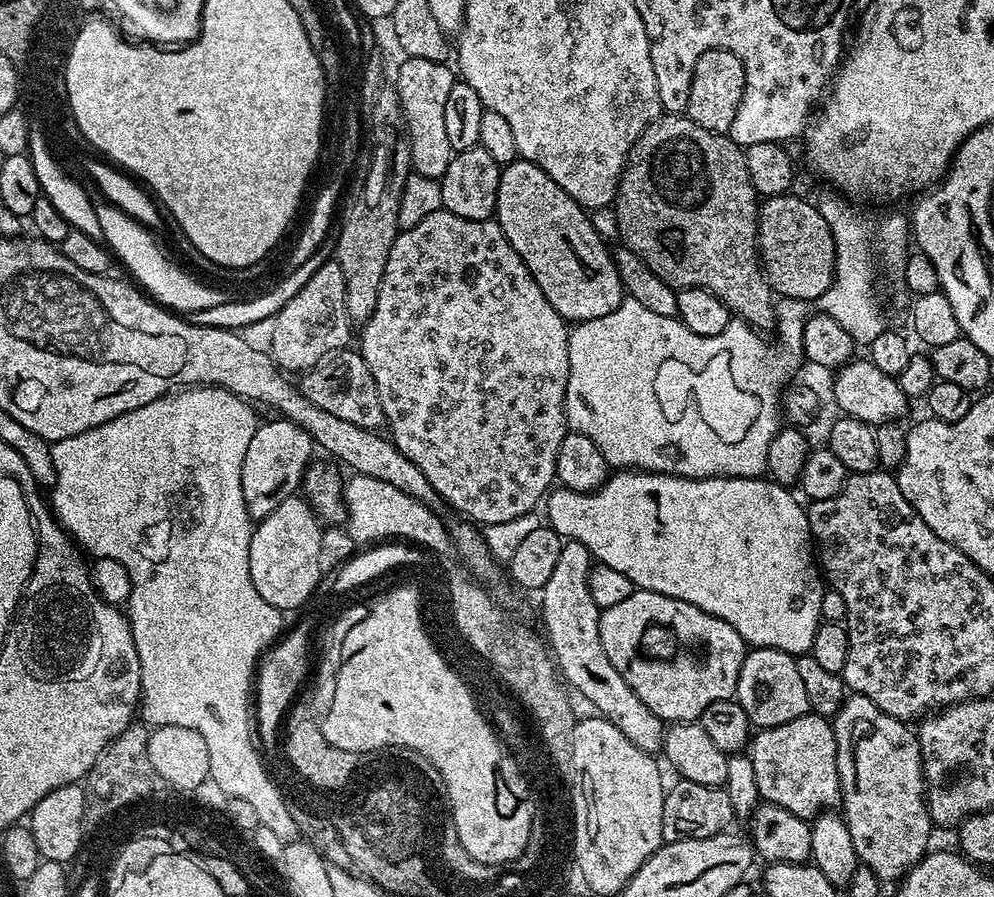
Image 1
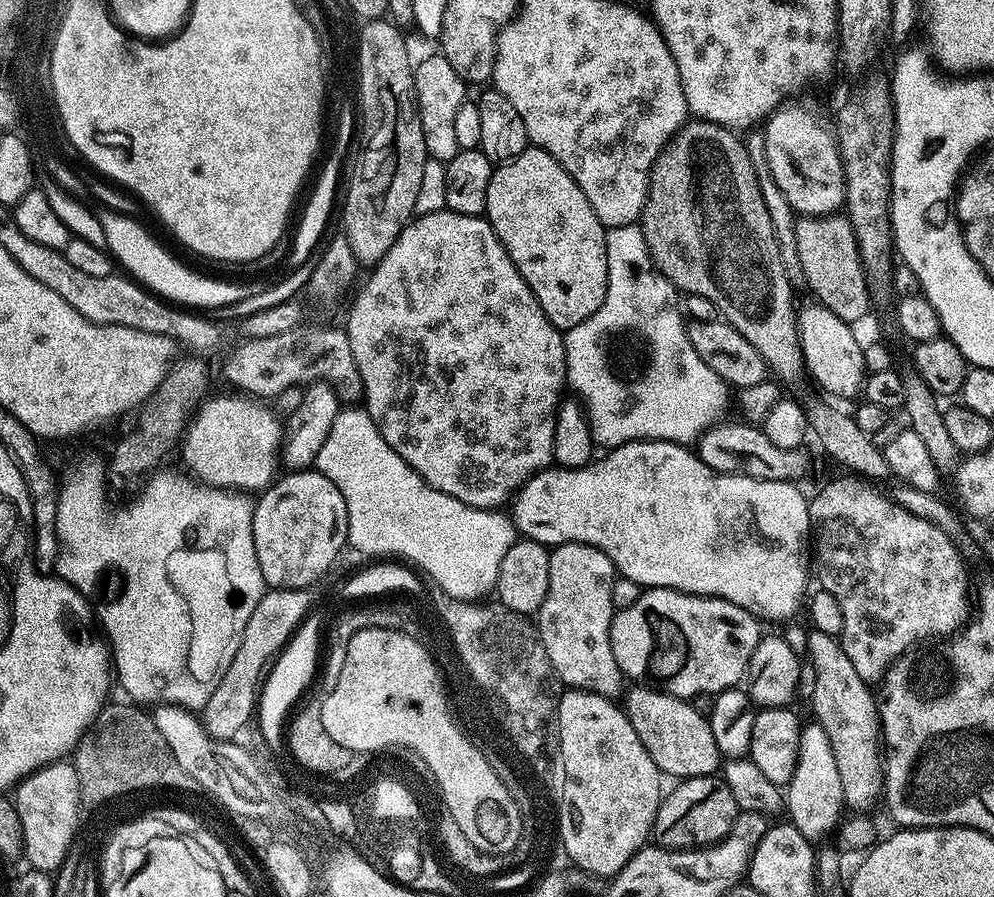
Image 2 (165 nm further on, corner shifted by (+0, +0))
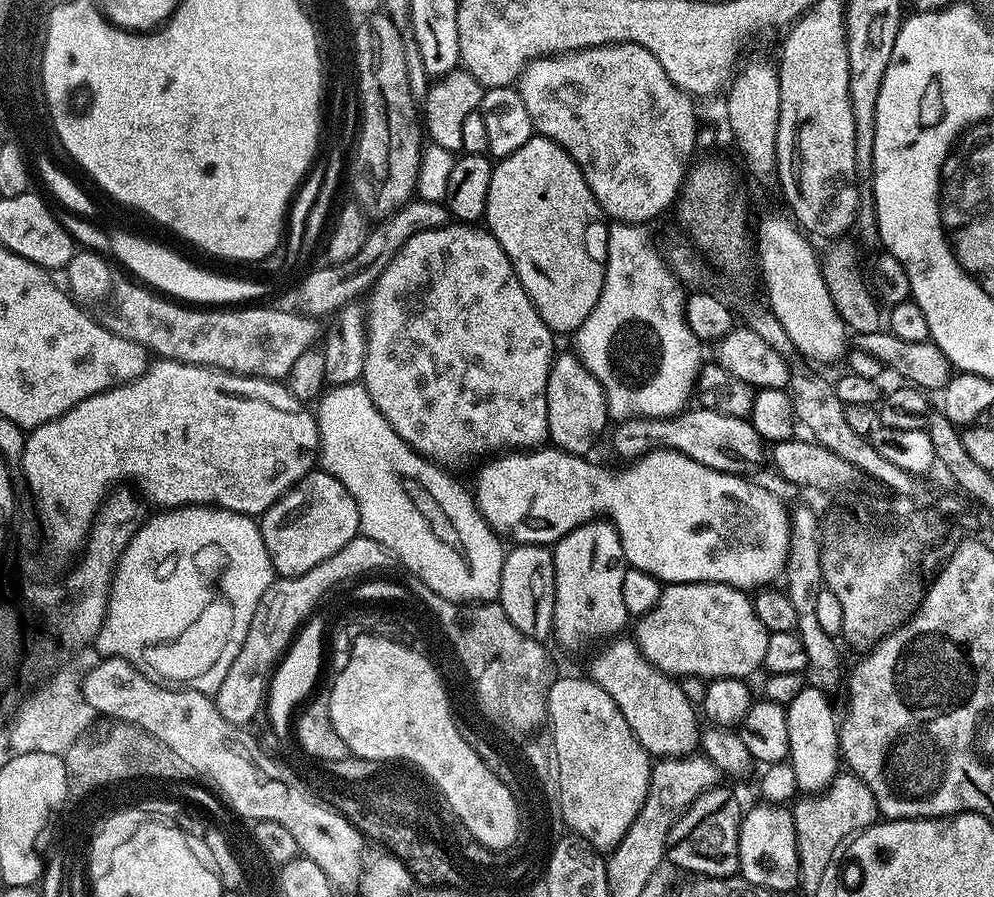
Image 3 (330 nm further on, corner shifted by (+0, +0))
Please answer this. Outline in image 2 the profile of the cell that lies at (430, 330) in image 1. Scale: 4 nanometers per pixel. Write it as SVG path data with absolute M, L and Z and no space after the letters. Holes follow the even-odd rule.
M447 210L425 216L417 215L402 230L402 234L398 234L394 246L386 250L380 263L369 272L372 273L368 281L359 285L360 293L348 312L346 323L350 350L354 354L358 374L362 374L362 404L368 416L380 427L382 438L386 438L390 450L394 450L394 454L398 454L398 458L402 458L402 462L406 462L406 466L416 471L434 490L442 490L442 494L450 494L450 498L458 498L458 502L466 502L466 506L503 509L503 504L507 505L531 476L554 464L552 451L556 412L568 383L568 363L561 329L554 327L550 318L546 318L538 298L534 298L530 286L526 286L484 216L463 216Z

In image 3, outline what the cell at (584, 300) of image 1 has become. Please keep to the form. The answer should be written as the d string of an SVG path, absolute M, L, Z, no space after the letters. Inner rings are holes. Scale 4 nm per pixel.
M534 134L526 146L518 146L514 154L497 159L490 178L490 194L486 194L484 220L487 231L510 258L514 274L518 274L542 322L554 334L575 334L582 322L590 318L590 310L594 310L602 294L605 261L592 252L607 253L610 224L574 158L550 138Z

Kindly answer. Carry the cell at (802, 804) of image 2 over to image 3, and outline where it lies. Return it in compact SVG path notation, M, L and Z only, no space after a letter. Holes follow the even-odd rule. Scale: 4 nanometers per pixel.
M804 687L787 706L786 730L790 733L789 762L794 766L800 792L821 792L841 771L838 712L832 709L828 696L820 688Z

